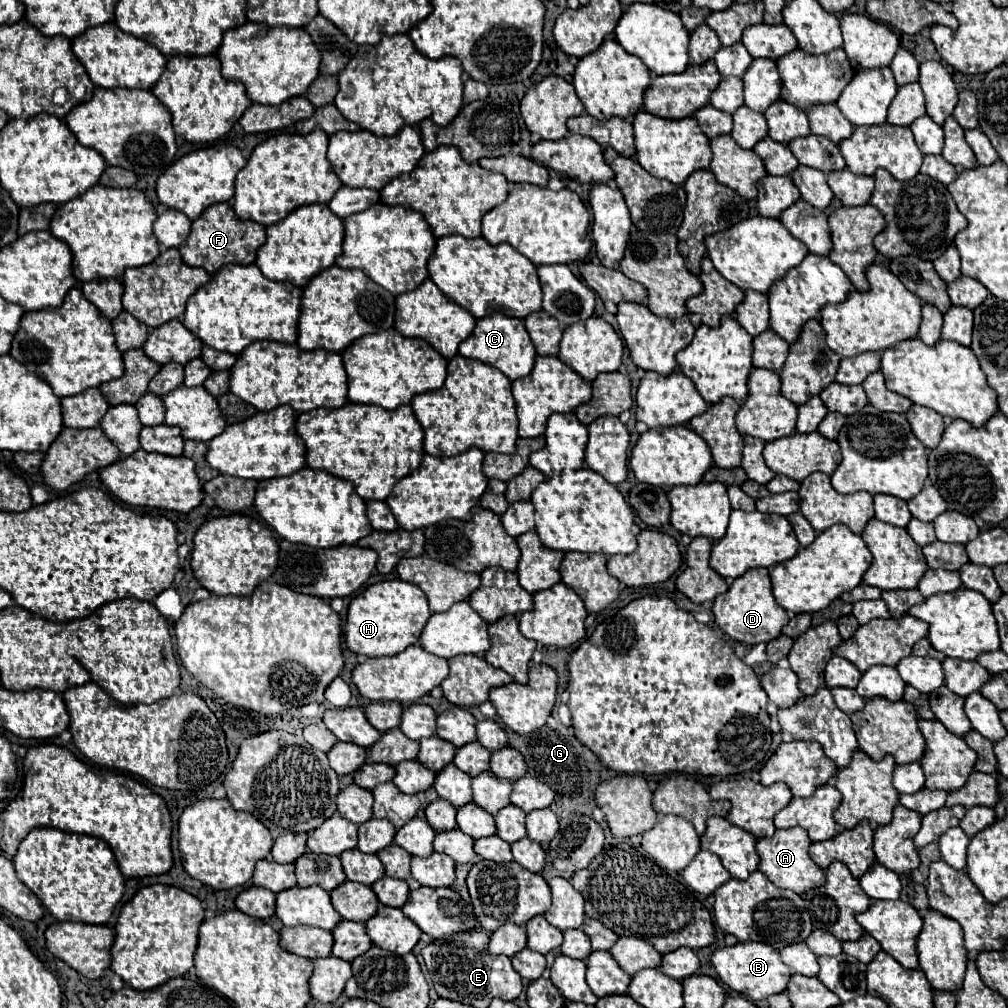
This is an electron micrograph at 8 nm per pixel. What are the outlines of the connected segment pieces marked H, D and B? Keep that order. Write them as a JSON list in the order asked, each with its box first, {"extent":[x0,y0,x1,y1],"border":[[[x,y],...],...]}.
[{"extent":[345,579,429,657],"border":[[[393,579],[365,587],[349,605],[345,621],[345,643],[353,653],[367,657],[385,657],[405,651],[419,641],[419,635],[429,619],[429,605],[425,593],[407,581]]]},{"extent":[713,571,789,645],"border":[[[749,571],[749,575],[741,575],[741,579],[735,579],[725,593],[715,597],[713,615],[715,615],[715,623],[731,639],[741,641],[745,645],[769,643],[781,633],[781,627],[789,621],[789,615],[785,613],[785,609],[781,609],[775,603],[775,597],[771,593],[769,571]]]},{"extent":[711,941,793,1001],"border":[[[739,941],[733,947],[719,947],[711,953],[711,963],[719,975],[719,979],[733,991],[741,993],[747,999],[759,1001],[767,999],[769,995],[783,993],[787,989],[787,981],[793,971],[779,959],[773,947],[755,941]]]}]

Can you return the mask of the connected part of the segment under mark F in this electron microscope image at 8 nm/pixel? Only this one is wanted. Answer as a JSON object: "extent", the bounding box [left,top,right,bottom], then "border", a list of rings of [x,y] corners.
{"extent":[179,203,265,275],"border":[[[215,203],[213,207],[207,207],[199,219],[193,221],[191,233],[181,243],[179,251],[181,257],[187,265],[191,267],[203,267],[213,275],[219,267],[227,263],[239,263],[239,265],[249,265],[255,261],[257,247],[265,243],[265,227],[255,223],[255,221],[241,221],[237,219],[231,203]]]}

